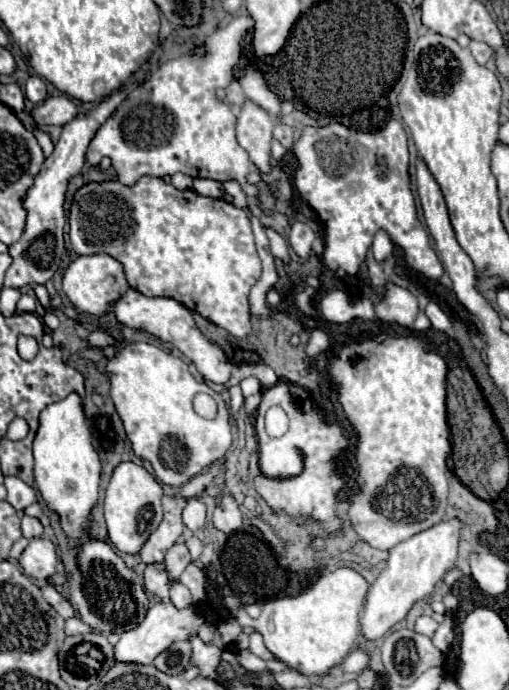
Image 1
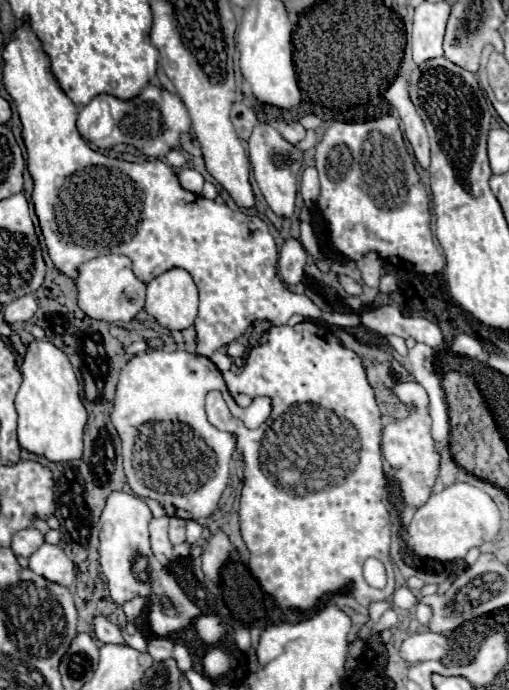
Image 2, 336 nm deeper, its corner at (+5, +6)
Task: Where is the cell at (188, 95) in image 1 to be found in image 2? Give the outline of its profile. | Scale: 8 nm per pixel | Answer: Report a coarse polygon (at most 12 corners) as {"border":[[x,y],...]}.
{"border":[[146,85],[132,99],[98,95],[114,129],[92,147],[124,144],[164,159],[194,139],[190,115],[176,93]]}

